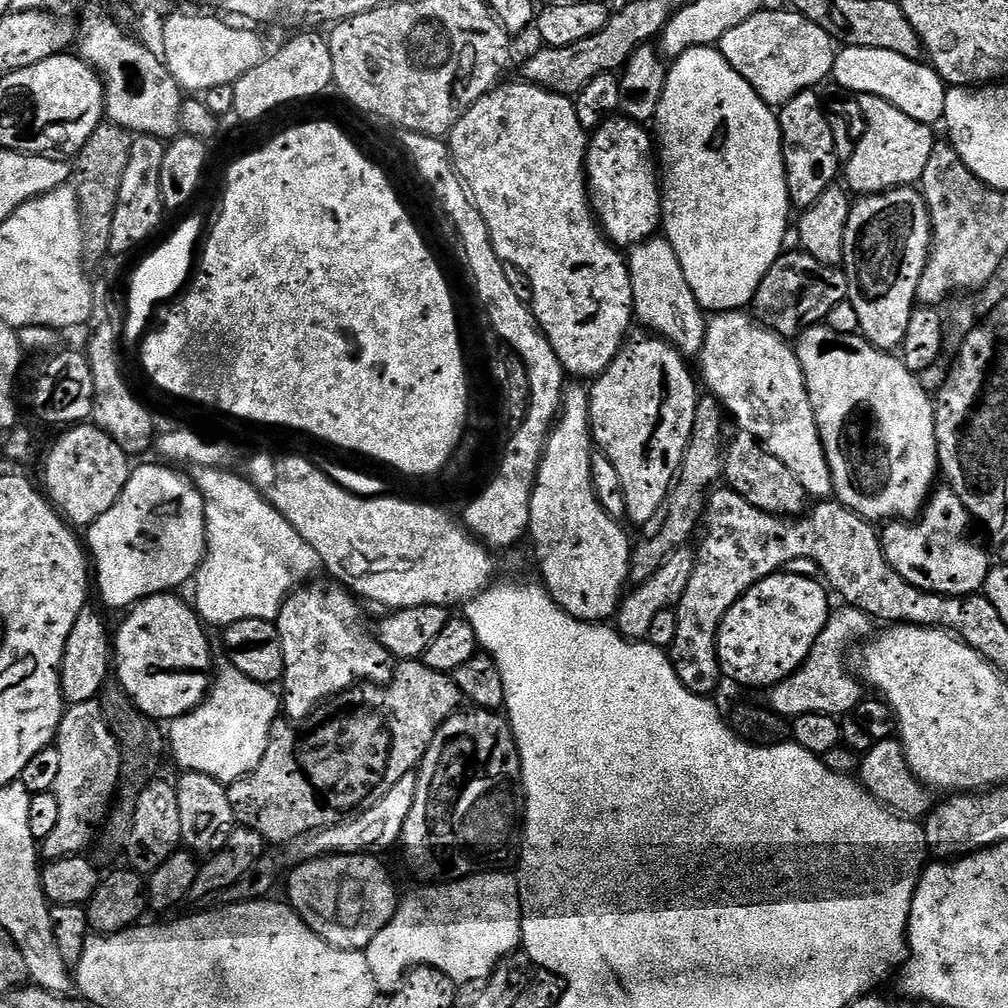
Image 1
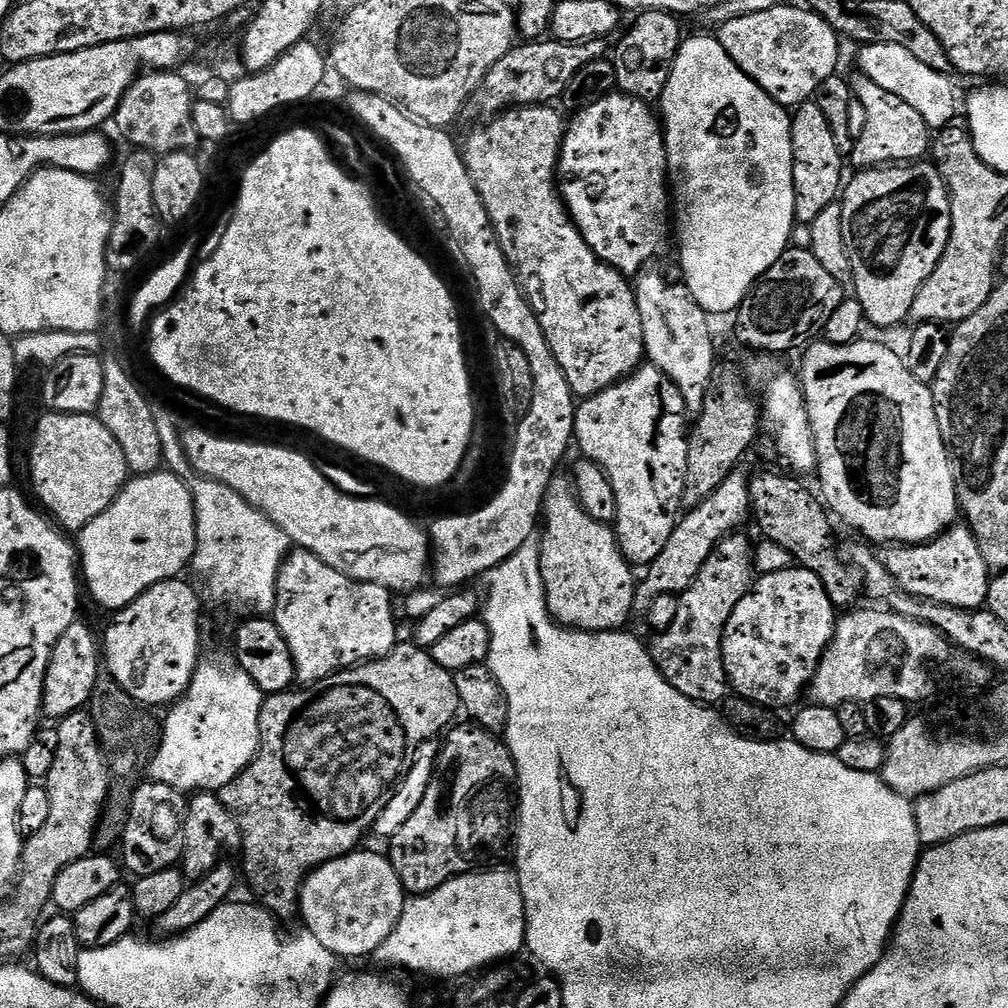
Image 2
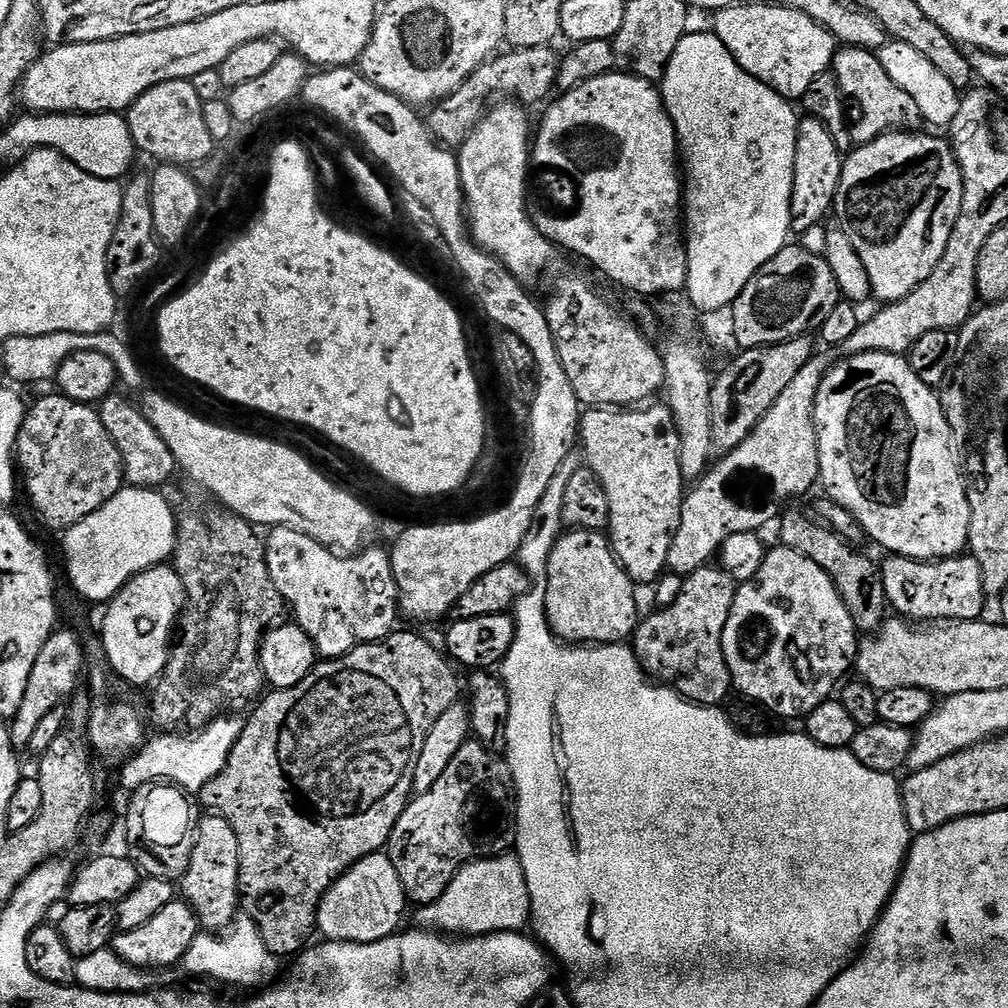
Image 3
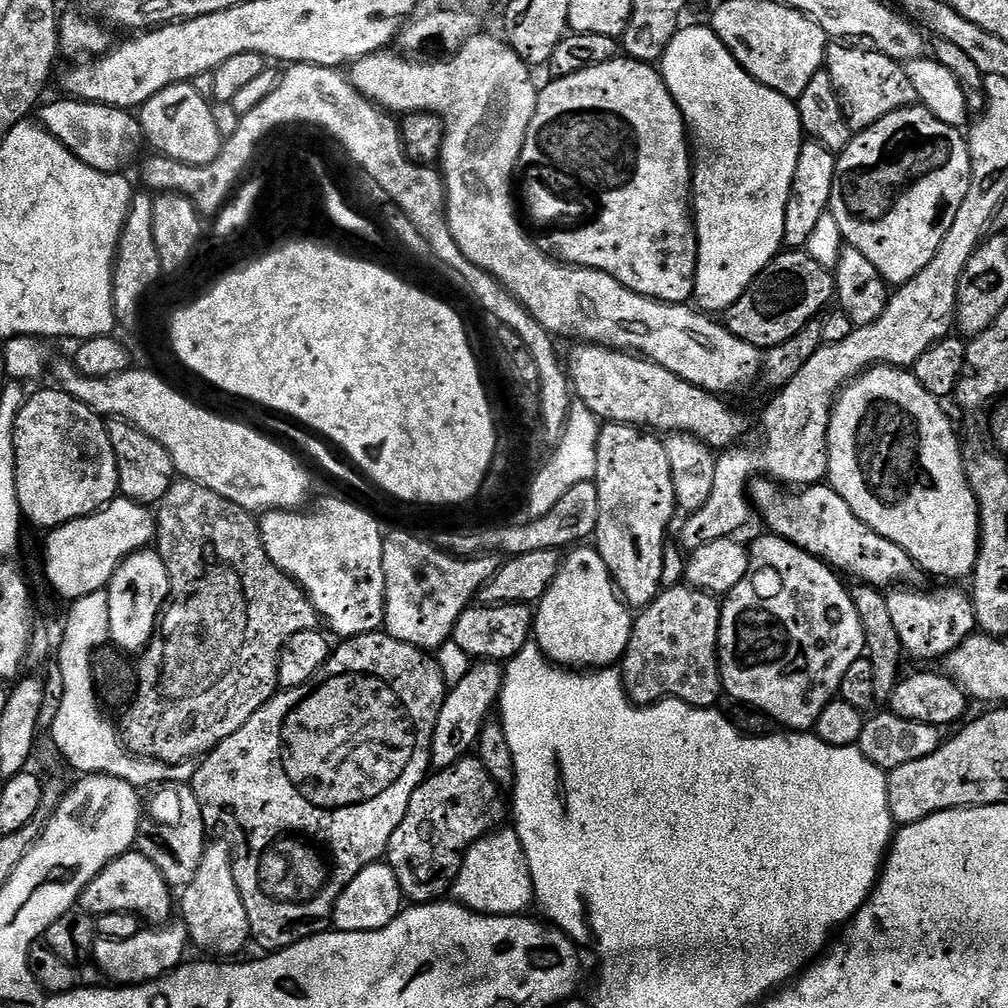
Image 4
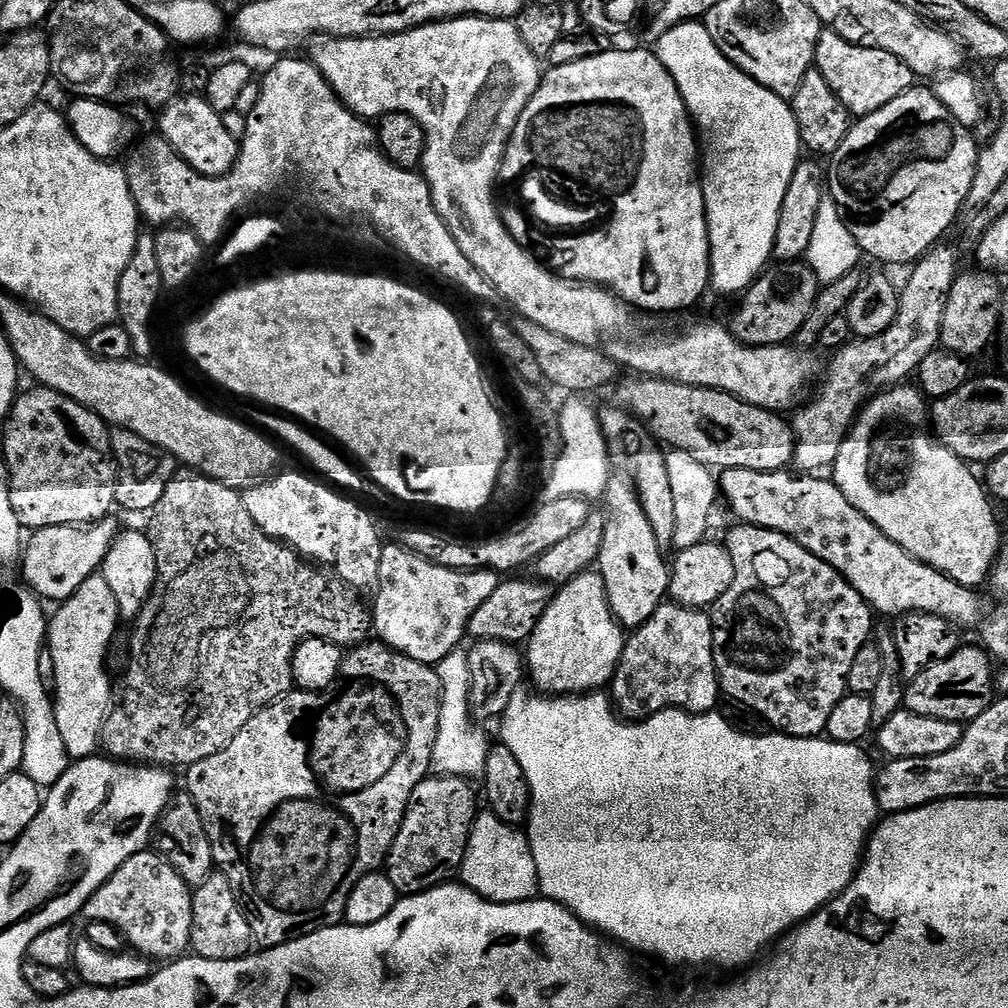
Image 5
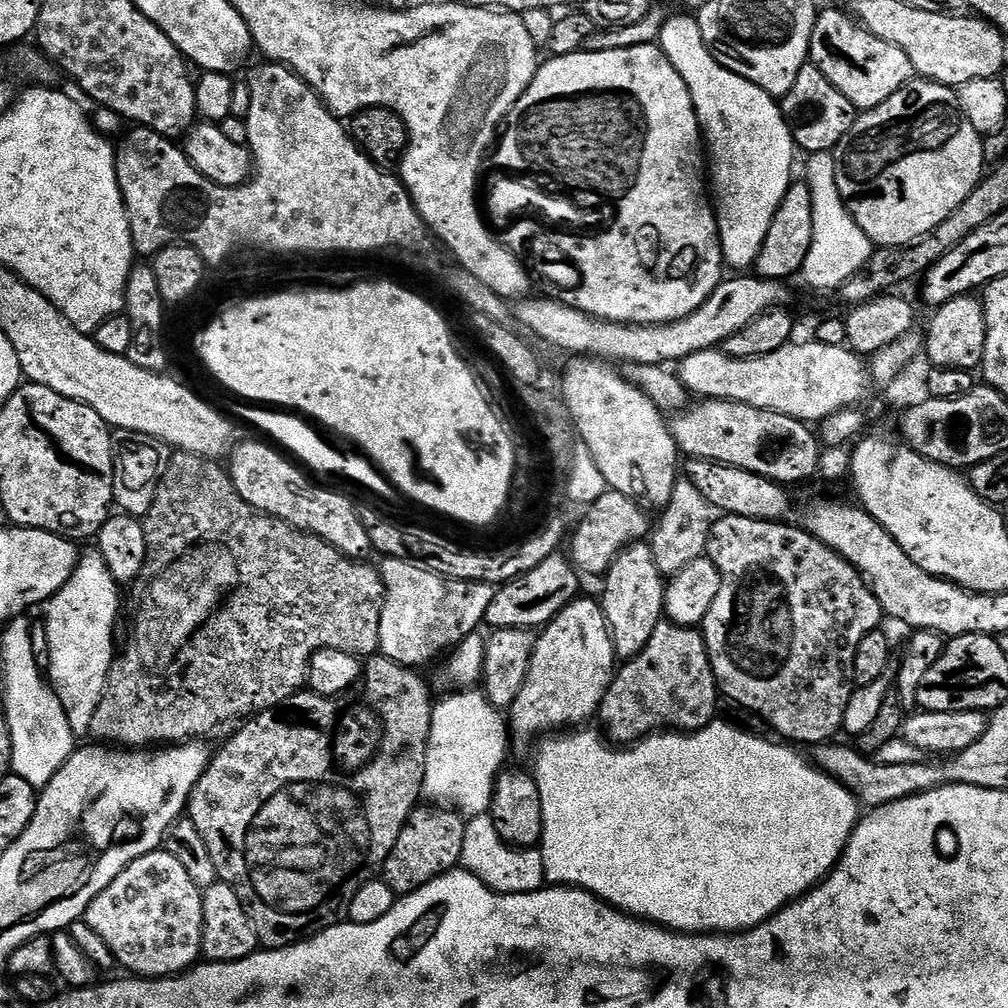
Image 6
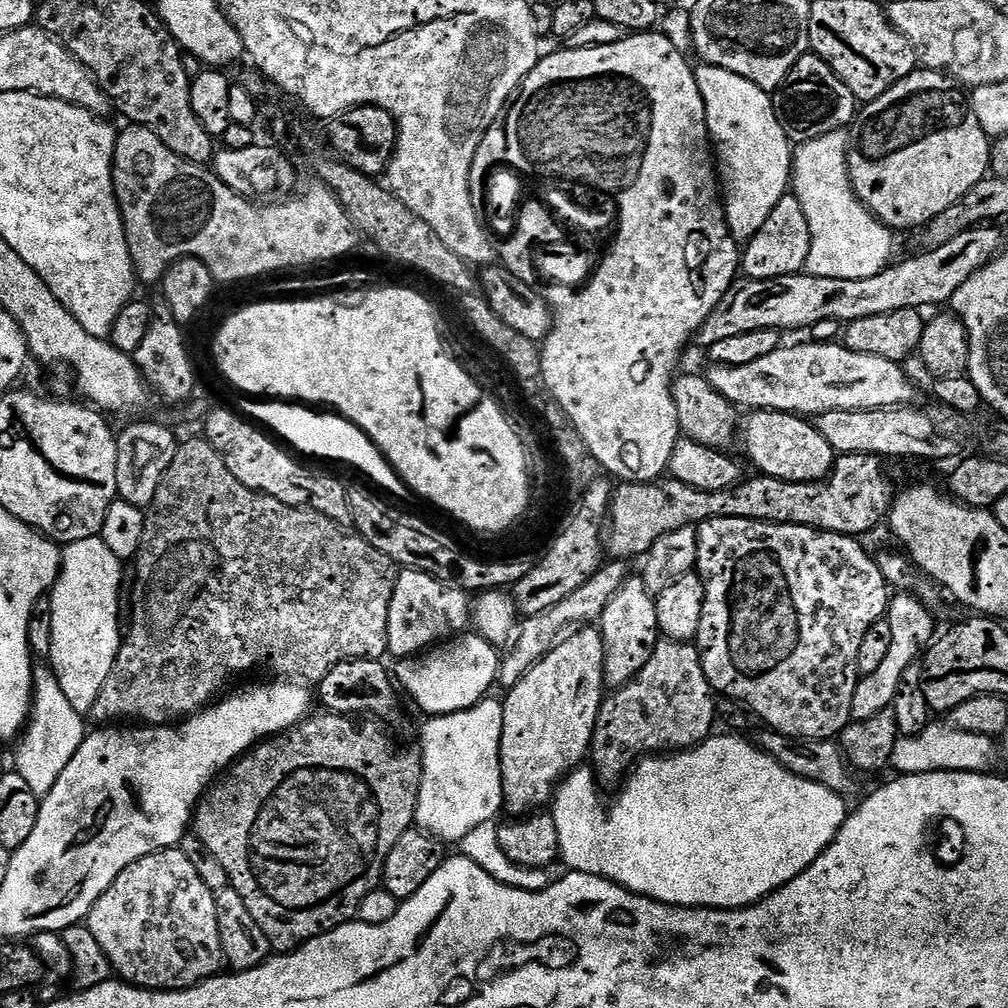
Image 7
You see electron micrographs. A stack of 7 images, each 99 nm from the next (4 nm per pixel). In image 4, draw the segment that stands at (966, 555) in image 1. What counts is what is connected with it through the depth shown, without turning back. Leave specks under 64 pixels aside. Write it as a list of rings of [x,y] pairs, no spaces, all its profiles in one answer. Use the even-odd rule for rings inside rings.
[[[896,586],[887,593],[890,614],[898,630],[904,652],[916,660],[943,661],[977,631],[972,597],[960,586],[944,586],[933,592],[916,592],[912,586]]]

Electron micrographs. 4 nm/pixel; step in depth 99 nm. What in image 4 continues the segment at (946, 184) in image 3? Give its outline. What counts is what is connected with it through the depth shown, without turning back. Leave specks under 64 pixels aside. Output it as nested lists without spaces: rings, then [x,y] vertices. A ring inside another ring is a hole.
[[[913,106],[894,110],[874,126],[855,133],[846,150],[837,155],[834,190],[828,203],[832,217],[838,222],[838,230],[842,230],[845,245],[860,251],[889,286],[910,282],[914,274],[926,270],[930,258],[938,254],[946,230],[954,226],[966,190],[970,190],[972,163],[968,146],[961,129],[946,126],[928,108]]]

